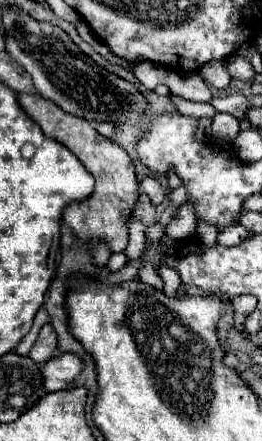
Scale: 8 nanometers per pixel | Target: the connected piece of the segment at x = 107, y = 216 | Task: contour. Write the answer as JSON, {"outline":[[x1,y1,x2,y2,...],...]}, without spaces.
{"outline":[[19,94,19,102,23,110,41,126,45,136,65,144,95,178,95,194,87,198,87,202,67,206,63,222,75,232,77,238,87,240,91,244,105,242,111,252,123,252,129,242,129,218,139,202,139,182,135,176,135,166,127,152,105,136,101,136,87,120,63,112,57,104,41,96]]}

